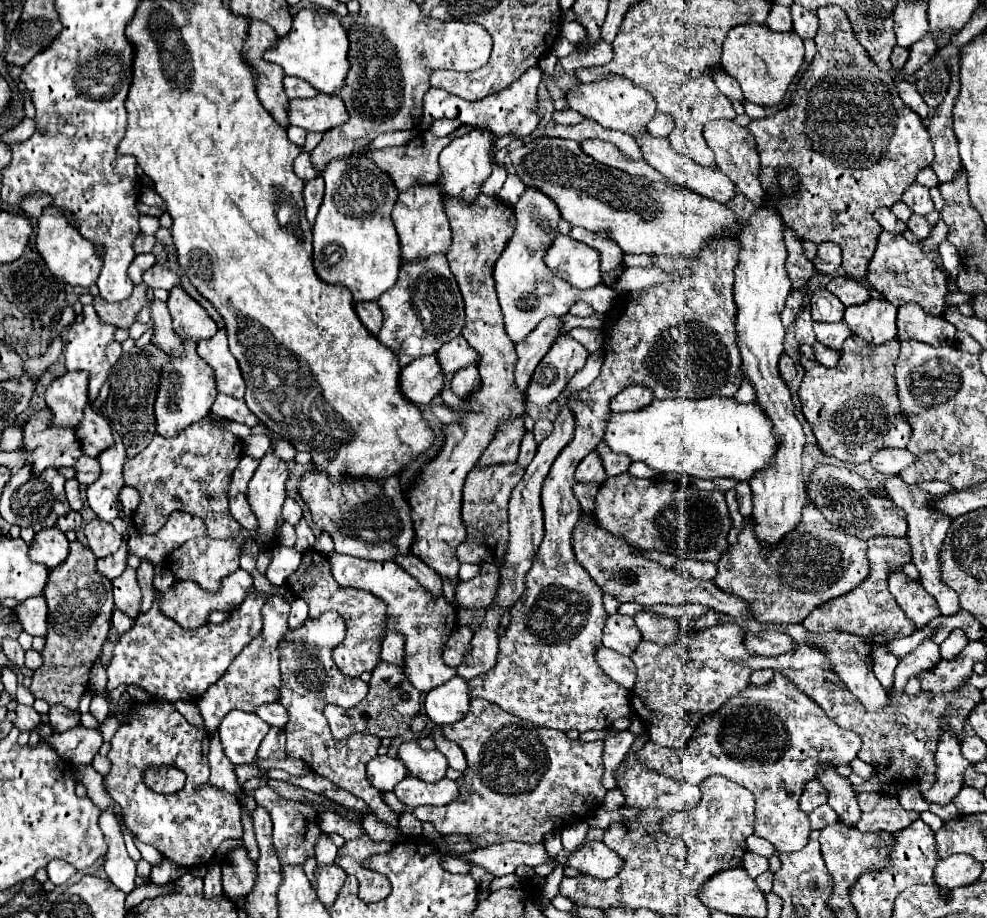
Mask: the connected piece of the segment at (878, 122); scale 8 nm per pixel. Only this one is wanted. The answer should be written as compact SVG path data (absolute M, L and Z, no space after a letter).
M820 6L816 10L816 16L820 20L820 26L818 26L818 34L816 34L816 56L814 60L810 62L810 66L806 68L802 80L798 82L794 94L792 94L792 100L790 104L780 110L778 114L770 116L770 118L762 118L762 120L752 120L752 124L748 126L750 134L756 138L758 142L758 154L760 154L760 178L762 178L762 186L764 190L768 188L774 188L774 178L776 178L776 172L780 168L794 168L798 174L800 174L800 194L792 196L792 198L786 198L780 202L780 212L782 212L782 218L784 218L784 224L788 228L794 230L794 234L800 238L800 240L810 240L814 244L822 244L822 242L834 242L842 248L842 270L848 278L864 278L866 272L868 272L868 262L876 250L876 244L878 244L878 236L882 232L882 228L874 222L872 214L876 208L880 206L886 206L890 208L892 204L900 202L904 190L916 180L918 172L926 166L932 164L932 158L934 158L934 150L932 150L932 142L930 142L930 136L928 136L928 130L922 126L922 120L918 118L918 114L910 112L908 106L904 102L900 102L898 98L898 90L894 90L894 78L890 74L882 74L872 62L870 58L866 58L866 50L862 50L862 46L858 44L858 40L854 38L854 32L852 32L852 26L850 26L850 20L846 16L846 12L842 12L840 6Z

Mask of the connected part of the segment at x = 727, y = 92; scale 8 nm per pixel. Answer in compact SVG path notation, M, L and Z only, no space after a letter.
M714 70L714 72L712 72L712 78L714 78L718 90L720 90L728 100L732 100L732 102L736 100L736 102L740 102L740 104L744 102L744 94L742 94L738 82L736 82L734 78L730 78L730 74L726 74L724 70Z

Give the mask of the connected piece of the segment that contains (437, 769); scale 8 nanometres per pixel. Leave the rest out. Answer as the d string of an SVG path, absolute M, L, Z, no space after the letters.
M416 738L400 744L398 758L408 768L408 776L422 782L442 780L448 768L448 760L440 750L422 750Z

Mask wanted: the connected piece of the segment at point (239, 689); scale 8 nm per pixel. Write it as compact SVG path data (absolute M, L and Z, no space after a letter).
M270 596L266 604L262 606L262 630L260 634L234 658L234 662L228 666L226 674L210 686L202 698L198 700L198 710L204 720L204 730L212 734L222 718L230 710L246 710L254 712L262 704L270 704L278 700L278 686L280 686L280 658L278 658L278 642L282 640L282 634L288 630L288 614L290 614L290 602L286 602L282 596Z

